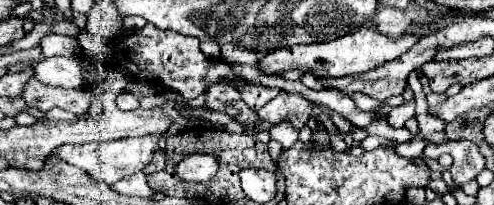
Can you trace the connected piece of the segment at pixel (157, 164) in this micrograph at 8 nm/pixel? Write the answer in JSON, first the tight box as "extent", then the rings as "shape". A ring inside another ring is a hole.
{"extent":[143,150,167,176],"shape":[[[157,150],[155,156],[153,156],[153,160],[149,162],[149,166],[145,166],[143,172],[145,172],[147,176],[151,176],[151,174],[163,170],[163,166],[165,166],[165,158],[167,158],[167,152],[165,152],[165,150]]]}

